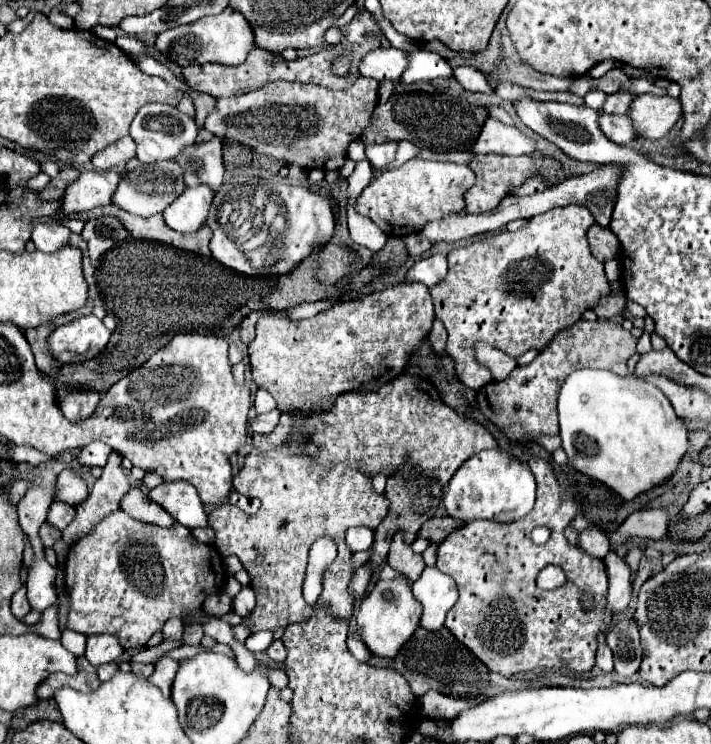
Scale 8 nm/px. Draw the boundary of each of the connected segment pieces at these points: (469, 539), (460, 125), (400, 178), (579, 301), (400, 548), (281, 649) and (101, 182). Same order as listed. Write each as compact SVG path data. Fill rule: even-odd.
M531 457L531 459L527 461L527 465L529 465L529 469L533 471L535 481L537 481L537 503L535 503L535 507L533 507L531 513L527 513L525 517L521 517L521 519L517 519L517 521L513 521L513 523L469 521L469 523L465 523L463 527L455 529L447 539L443 539L443 541L439 543L437 569L443 571L443 573L447 573L447 575L451 575L451 577L455 579L455 583L457 583L457 587L459 587L459 601L449 609L447 619L445 619L445 627L447 627L467 649L471 649L471 651L477 655L477 659L481 659L491 671L495 671L495 673L499 673L499 675L503 675L503 677L511 677L511 675L517 675L517 673L529 673L529 671L531 671L531 673L541 673L541 671L547 671L547 669L561 669L561 667L569 667L569 669L573 669L573 671L589 671L589 669L593 669L593 665L595 665L597 633L599 633L599 631L605 633L607 627L609 627L609 623L611 623L611 617L613 617L613 613L607 609L607 571L605 571L605 563L603 563L603 559L589 557L589 553L585 553L581 547L567 543L563 531L565 531L567 525L575 519L575 515L579 515L581 505L579 505L579 501L575 501L573 497L567 497L567 499L561 497L561 493L557 491L557 477L555 477L555 473L553 473L551 463L545 461L545 459ZM537 525L545 525L545 527L551 531L551 537L549 537L549 541L547 541L545 545L535 545L535 543L531 541L531 537L529 537L529 533L531 533ZM547 565L559 565L559 567L565 571L567 583L565 583L563 587L557 587L557 589L553 589L553 591L543 591L543 589L537 587L535 579L537 579L539 571L545 569ZM585 593L589 593L589 595L595 599L595 609L593 609L593 611L587 611L587 613L581 609L581 595L585 595Z
M395 93L385 105L375 107L369 129L365 129L361 139L365 143L405 139L417 147L425 147L431 151L471 151L487 117L489 115L483 107L471 105L465 99L451 97L447 93Z
M409 159L399 169L383 173L357 199L357 211L377 223L389 237L405 237L417 233L425 223L441 219L447 213L465 209L463 195L475 183L475 173L467 165L439 163L425 159Z
M565 205L549 209L543 215L531 217L519 231L503 231L473 245L453 249L449 259L447 277L429 289L435 305L435 317L439 317L449 333L445 353L455 361L457 379L469 389L483 389L491 381L491 371L475 359L475 345L487 343L511 357L519 357L529 349L543 351L553 337L577 323L583 311L595 307L599 297L609 295L609 281L603 271L603 263L597 261L587 243L587 229L595 223L589 209L581 205Z
M401 531L393 537L393 543L391 543L391 549L389 549L389 555L387 555L387 563L395 571L399 571L401 575L405 575L409 581L417 581L417 577L425 569L423 557L419 553L415 553L411 549L411 545L407 545L403 541L403 533Z
M277 639L277 641L273 641L271 643L271 647L267 649L267 657L271 659L271 661L277 661L277 663L281 663L281 661L285 661L285 655L287 655L287 649L285 649L285 645Z
M85 169L79 173L79 179L67 185L61 209L65 213L83 213L93 207L109 205L111 195L117 189L117 183L119 183L119 173L113 169L101 173Z

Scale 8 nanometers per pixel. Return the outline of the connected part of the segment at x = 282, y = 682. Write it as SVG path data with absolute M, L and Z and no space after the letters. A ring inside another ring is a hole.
M273 669L271 673L269 673L269 681L271 681L271 685L273 687L277 687L277 689L283 689L283 687L287 687L287 683L289 683L289 677L287 677L287 673L285 671L281 671L281 669Z

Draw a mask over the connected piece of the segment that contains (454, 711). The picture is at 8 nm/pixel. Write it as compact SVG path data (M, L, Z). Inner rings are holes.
M427 691L419 699L419 709L425 717L437 719L437 721L451 721L451 717L457 717L461 711L471 709L479 705L479 701L487 701L487 695L479 695L477 699L453 699L455 703L451 705L451 697L441 695L437 691Z

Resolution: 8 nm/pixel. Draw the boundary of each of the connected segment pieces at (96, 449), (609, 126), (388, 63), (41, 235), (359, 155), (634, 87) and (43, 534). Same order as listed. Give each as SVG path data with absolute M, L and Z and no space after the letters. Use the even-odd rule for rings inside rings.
M93 441L89 445L85 445L77 457L79 465L83 467L105 467L109 455L111 455L111 447L107 443L101 441Z
M601 113L599 125L601 125L603 133L613 143L621 143L623 145L623 143L629 143L629 141L639 137L635 127L633 127L631 117L627 117L627 115L607 115L607 113Z
M379 47L361 59L359 73L363 77L387 81L387 79L401 77L405 67L407 67L407 59L405 59L405 53L401 49Z
M37 223L33 227L33 233L31 233L31 241L35 243L37 249L45 251L45 253L51 253L51 251L57 251L61 245L69 243L69 229L65 225L59 225L59 223Z
M356 139L349 145L348 158L355 162L366 159L365 146L361 139Z
M633 79L633 83L631 83L631 91L633 91L633 95L643 95L643 93L663 95L663 93L665 93L665 89L653 85L653 83L647 81L647 79Z
M43 523L41 529L39 529L39 537L41 537L45 547L53 547L53 543L61 537L61 533L55 527L51 527L49 523Z

